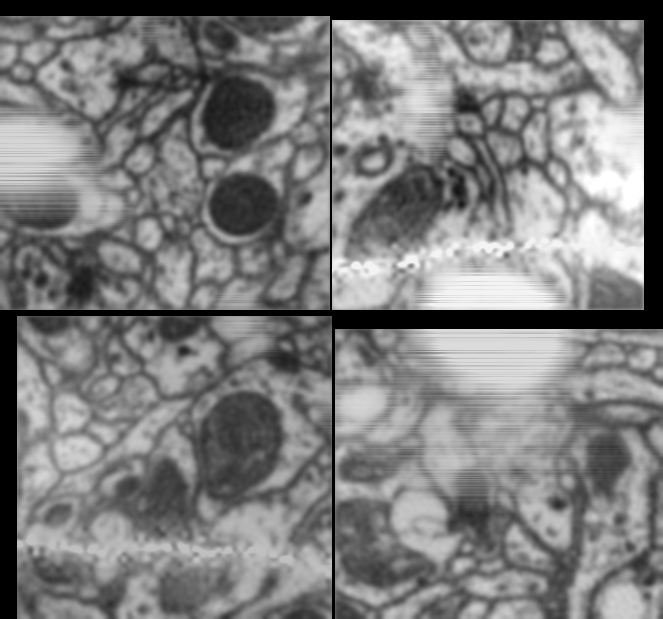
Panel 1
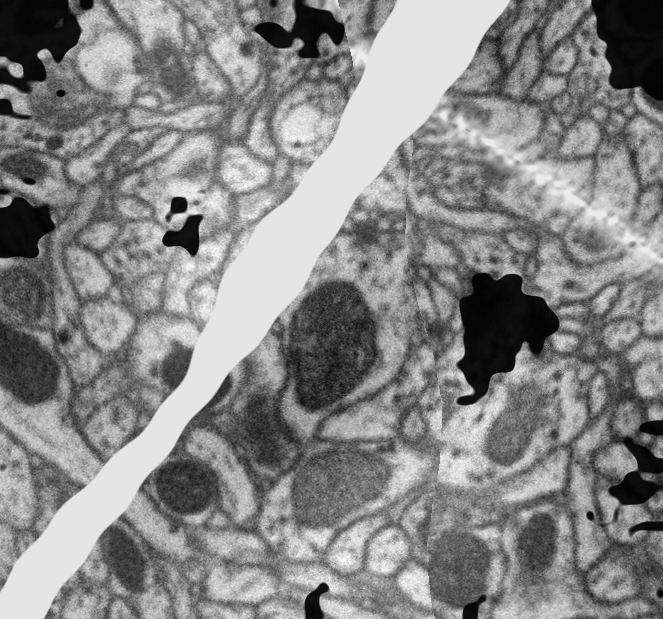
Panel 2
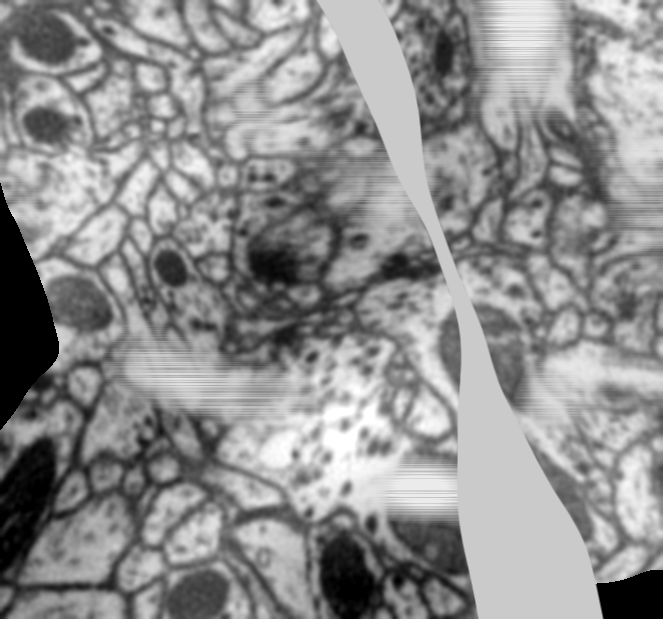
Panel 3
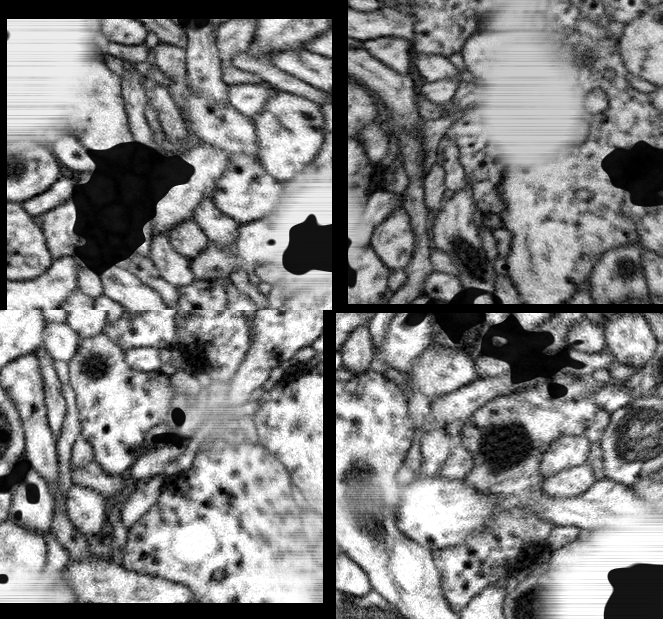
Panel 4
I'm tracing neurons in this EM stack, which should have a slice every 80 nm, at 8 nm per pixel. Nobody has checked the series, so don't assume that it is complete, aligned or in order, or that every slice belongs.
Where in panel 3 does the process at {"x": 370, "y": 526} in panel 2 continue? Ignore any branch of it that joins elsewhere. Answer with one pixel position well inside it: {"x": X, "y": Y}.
{"x": 442, "y": 602}

